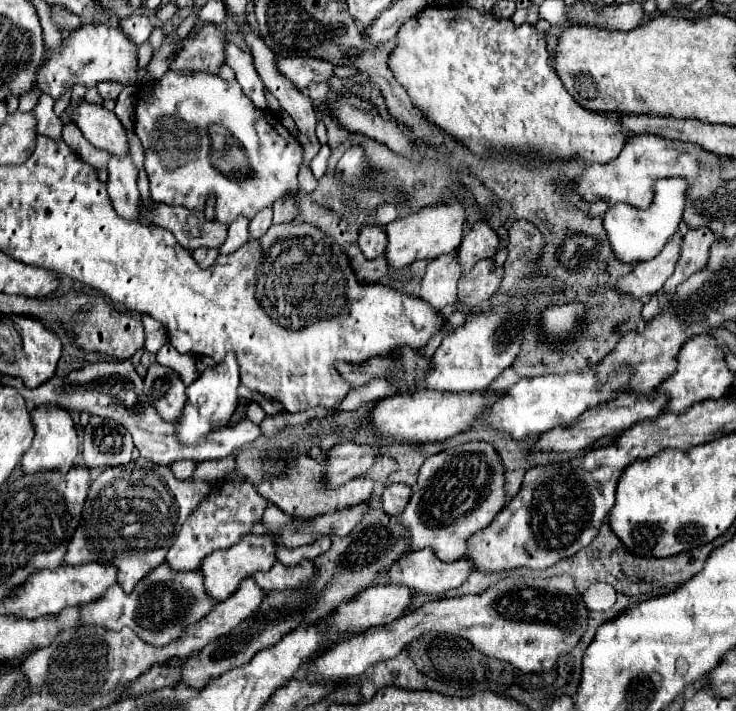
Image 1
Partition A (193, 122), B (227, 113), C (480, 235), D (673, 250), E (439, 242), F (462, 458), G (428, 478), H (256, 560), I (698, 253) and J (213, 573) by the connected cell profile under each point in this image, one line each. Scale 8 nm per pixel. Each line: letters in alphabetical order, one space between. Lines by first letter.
A B
C
D
E
F G
H J
I

